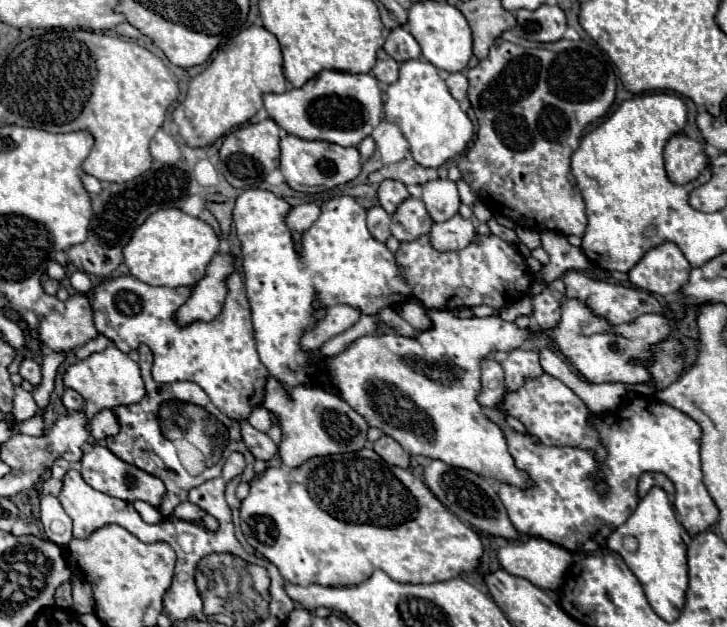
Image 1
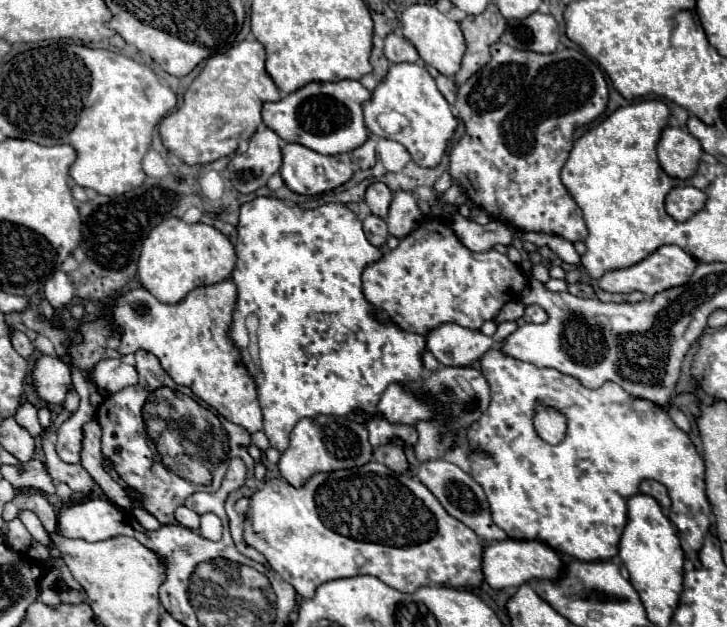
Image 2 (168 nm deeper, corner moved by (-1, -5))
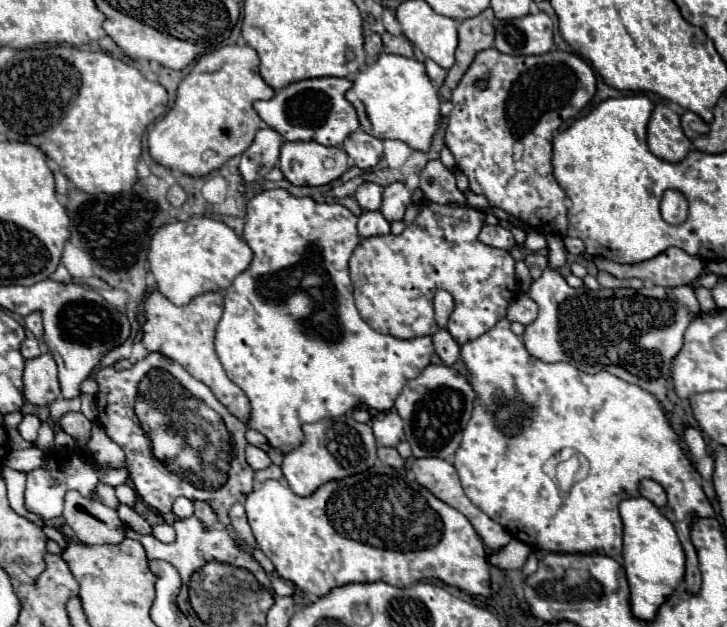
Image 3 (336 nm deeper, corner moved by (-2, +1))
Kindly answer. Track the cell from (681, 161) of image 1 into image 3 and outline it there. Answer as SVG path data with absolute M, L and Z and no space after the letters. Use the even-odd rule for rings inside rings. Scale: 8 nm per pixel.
M656 105L650 117L648 147L656 157L668 163L680 163L692 149L692 141L682 131L680 117L666 105Z

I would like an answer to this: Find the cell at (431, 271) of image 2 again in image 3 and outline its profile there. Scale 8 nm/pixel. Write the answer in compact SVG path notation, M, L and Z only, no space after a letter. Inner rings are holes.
M414 191L414 201L420 203L420 213L400 235L382 235L362 239L350 259L350 277L354 285L354 299L362 319L378 333L394 335L400 339L434 335L436 315L434 315L434 295L438 289L446 289L454 297L454 311L448 319L450 335L462 345L496 325L498 319L506 315L506 307L512 297L518 295L518 279L514 275L514 259L508 251L482 245L478 241L480 227L484 225L484 215L472 207L456 205L436 205L424 199L420 191Z

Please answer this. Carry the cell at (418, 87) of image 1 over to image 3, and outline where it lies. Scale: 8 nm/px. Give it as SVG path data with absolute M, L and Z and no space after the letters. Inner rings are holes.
M382 53L376 63L368 65L366 71L358 73L358 77L354 79L354 85L346 93L346 99L356 107L360 125L362 125L362 129L368 135L378 137L378 139L400 139L408 147L412 147L416 151L424 151L424 153L430 151L432 137L438 131L438 125L442 121L442 115L440 115L440 93L430 83L430 79L426 75L426 67L420 61L406 59L402 55Z

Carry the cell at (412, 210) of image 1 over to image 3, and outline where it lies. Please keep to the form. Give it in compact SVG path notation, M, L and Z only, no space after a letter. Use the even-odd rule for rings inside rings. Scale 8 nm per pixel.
M392 183L392 185L384 187L380 211L390 223L400 221L410 203L412 203L412 193L406 189L406 185L404 183Z

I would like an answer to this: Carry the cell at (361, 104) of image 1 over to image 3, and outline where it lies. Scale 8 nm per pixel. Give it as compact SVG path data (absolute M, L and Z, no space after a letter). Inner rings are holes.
M318 77L290 83L268 101L256 101L254 109L262 121L278 131L286 141L316 141L320 145L342 145L360 123L354 105L346 99L346 91L352 87L350 79Z

